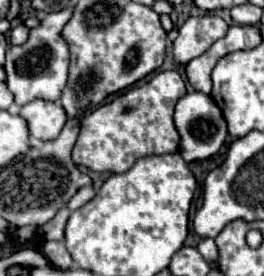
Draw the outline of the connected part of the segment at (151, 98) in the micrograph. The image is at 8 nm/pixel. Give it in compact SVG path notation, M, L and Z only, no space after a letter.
M161 71L151 81L147 81L145 85L133 87L133 89L117 95L111 103L101 105L99 109L91 111L83 119L81 133L79 133L79 139L77 139L75 149L73 149L73 161L77 165L83 165L83 167L87 167L91 171L99 171L99 173L125 173L135 163L137 157L179 153L181 137L173 125L173 109L175 109L175 103L185 93L187 93L185 81L177 71Z

